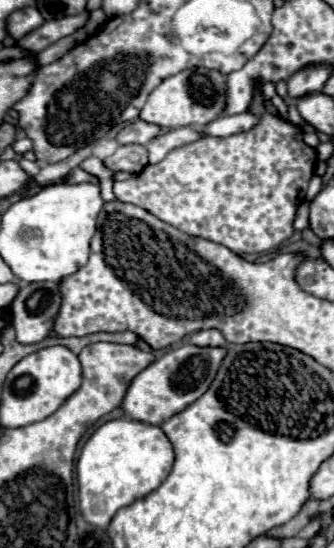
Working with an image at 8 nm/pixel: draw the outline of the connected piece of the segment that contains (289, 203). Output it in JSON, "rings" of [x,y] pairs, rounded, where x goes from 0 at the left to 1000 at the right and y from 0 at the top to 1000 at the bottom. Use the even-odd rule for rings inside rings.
{"rings":[[[766,172],[749,201],[778,212],[778,226],[743,241],[677,252],[605,252],[581,263],[521,270],[485,296],[437,303],[407,325],[341,332],[341,354],[359,369],[407,372],[521,416],[611,438],[671,445],[707,464],[790,460],[874,431],[880,394],[898,369],[916,361],[922,332],[940,318],[946,274],[910,263],[904,237],[784,197],[784,179]]]}

